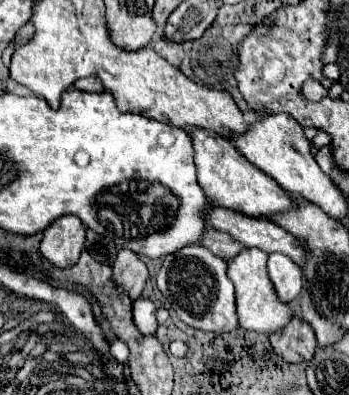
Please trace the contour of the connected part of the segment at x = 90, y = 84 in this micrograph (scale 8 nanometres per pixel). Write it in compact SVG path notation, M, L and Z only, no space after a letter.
M94 76L76 80L76 82L74 82L74 88L76 88L76 90L84 90L84 92L100 92L100 90L104 90L104 88L102 88L102 82L100 82L98 78L94 78Z

